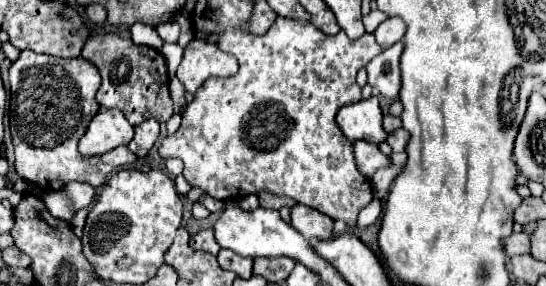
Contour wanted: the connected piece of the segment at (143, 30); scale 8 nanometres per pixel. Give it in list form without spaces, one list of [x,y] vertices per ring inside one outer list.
[[[134,24],[130,28],[130,32],[132,32],[134,44],[144,44],[144,46],[152,46],[152,48],[160,48],[164,44],[164,40],[158,36],[158,32],[152,26]]]

